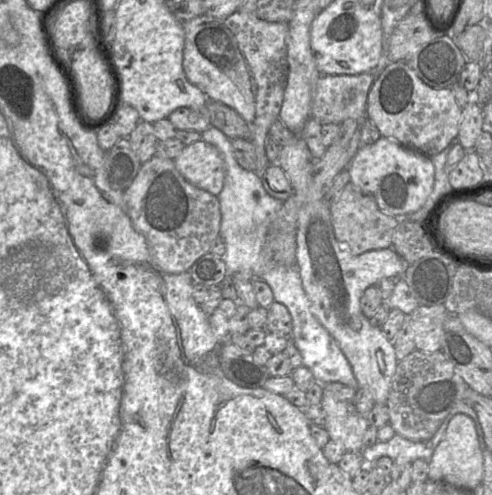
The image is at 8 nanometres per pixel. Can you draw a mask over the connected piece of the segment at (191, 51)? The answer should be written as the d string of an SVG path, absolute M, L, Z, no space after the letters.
M244 11L224 18L202 14L183 22L185 47L183 69L189 82L206 94L209 100L221 102L236 110L251 129L251 142L256 150L256 175L261 178L271 165L266 155L266 141L272 124L279 119L288 76L287 23L269 22Z

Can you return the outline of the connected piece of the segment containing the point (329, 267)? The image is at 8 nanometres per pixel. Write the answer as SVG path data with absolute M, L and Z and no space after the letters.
M324 199L308 203L300 210L296 245L296 267L312 313L347 357L359 387L368 390L375 403L386 404L399 361L392 342L362 312L360 299L368 287L381 279L403 276L409 264L392 248L351 254L335 237L329 203Z

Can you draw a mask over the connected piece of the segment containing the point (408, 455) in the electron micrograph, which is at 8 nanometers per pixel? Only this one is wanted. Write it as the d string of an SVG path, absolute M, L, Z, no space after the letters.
M449 419L441 425L435 435L428 441L415 442L396 433L387 442L378 441L372 446L364 447L361 451L362 458L366 465L373 465L376 460L383 456L389 457L397 463L412 463L416 459L424 459L428 462L443 439Z

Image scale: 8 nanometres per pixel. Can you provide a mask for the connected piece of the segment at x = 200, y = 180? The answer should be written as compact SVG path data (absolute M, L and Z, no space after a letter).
M202 139L184 148L175 159L183 177L194 186L218 196L224 187L226 165L219 149Z

